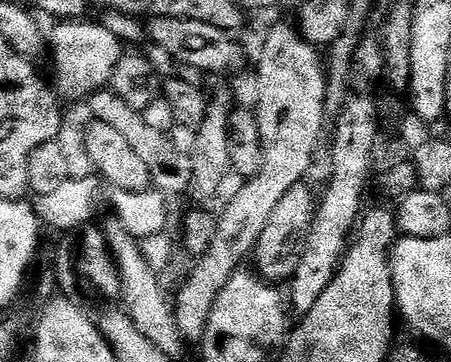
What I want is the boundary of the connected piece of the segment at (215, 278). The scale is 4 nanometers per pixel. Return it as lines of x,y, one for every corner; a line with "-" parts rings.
295,23
276,24
268,32
264,45
260,48
260,57
256,60
256,108
254,115
258,122
258,130
262,134
262,148
264,161
262,170
256,176
249,176
244,184
232,196
232,201
224,208
224,213
219,213
216,222
214,242
204,256
195,261
188,281
174,298
176,321
178,330
184,335
185,341
203,341
204,331
210,318
210,310
214,310
214,302
218,294
230,282
235,272
241,271
244,259
251,257
256,250
258,238
262,238
262,230
266,230
274,209
282,194
287,194
294,186
305,183
308,171
312,168
312,159
320,148
320,139
324,136
324,99
328,96
328,80
324,77
324,64
320,61
317,45
308,44
300,38
300,29

